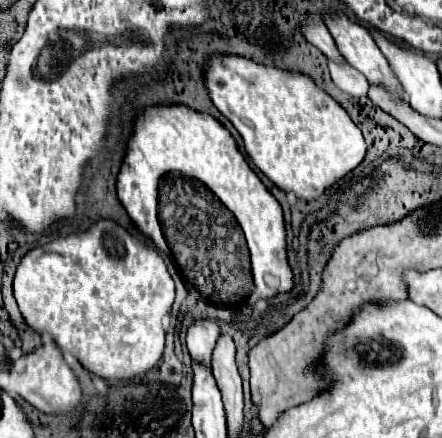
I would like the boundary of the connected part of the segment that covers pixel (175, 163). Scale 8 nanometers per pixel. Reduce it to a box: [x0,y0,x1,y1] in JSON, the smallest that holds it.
[117,104,293,298]

